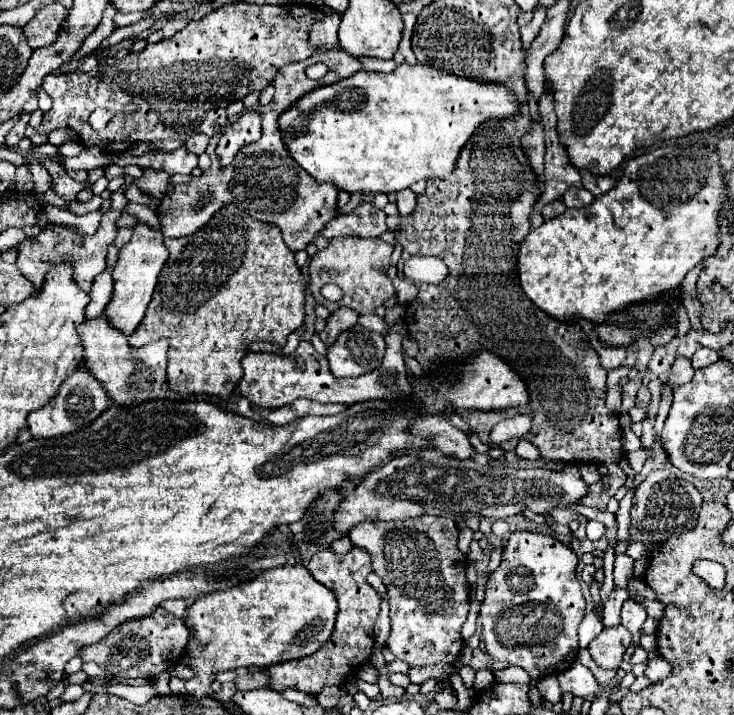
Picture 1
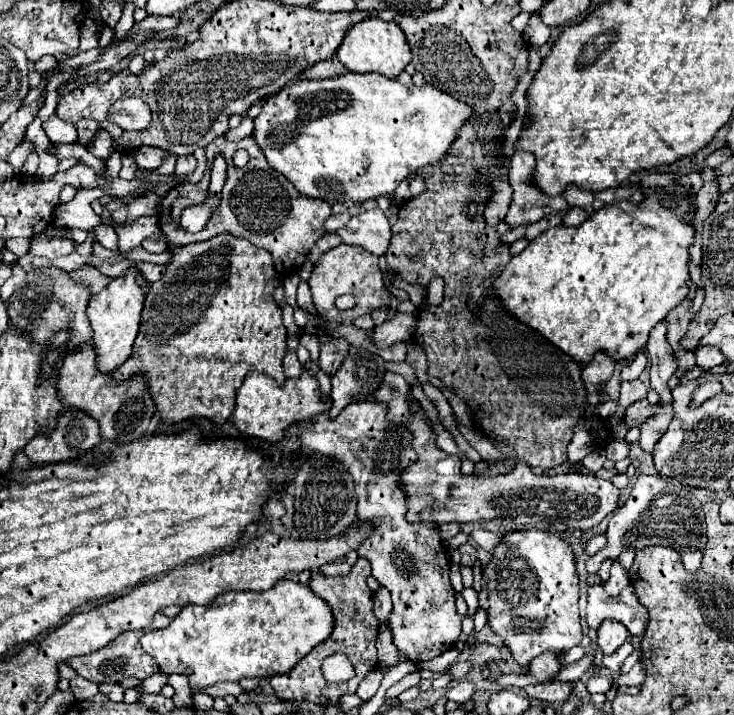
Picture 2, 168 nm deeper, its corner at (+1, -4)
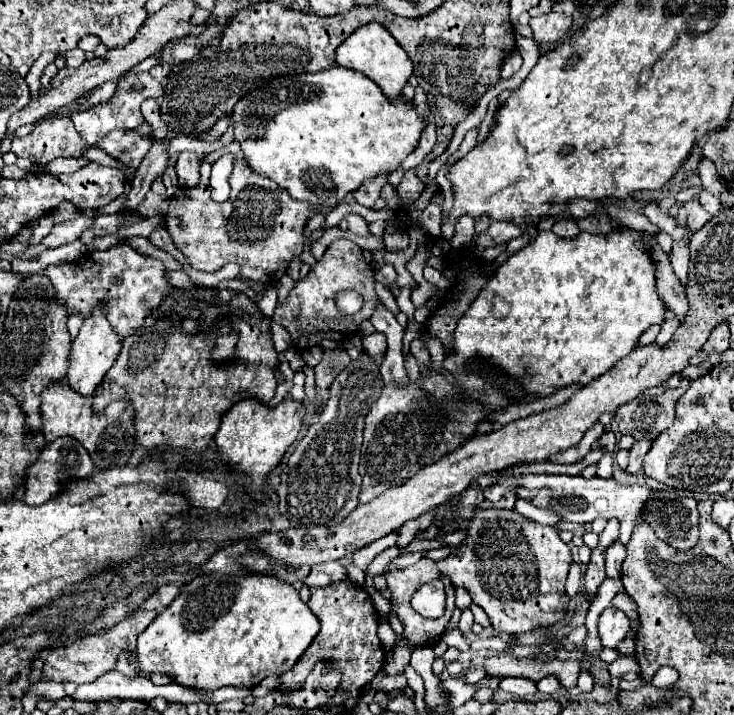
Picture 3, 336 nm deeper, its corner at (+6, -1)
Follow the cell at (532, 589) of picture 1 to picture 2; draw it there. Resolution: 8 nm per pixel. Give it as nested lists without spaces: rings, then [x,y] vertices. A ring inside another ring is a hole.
[[[523,529],[507,533],[501,539],[501,545],[495,549],[491,563],[485,569],[487,589],[489,589],[489,625],[491,629],[505,641],[513,659],[519,667],[527,669],[531,659],[545,651],[553,651],[555,655],[565,653],[567,649],[581,643],[581,617],[579,617],[579,575],[575,569],[573,549],[553,533],[541,529]]]

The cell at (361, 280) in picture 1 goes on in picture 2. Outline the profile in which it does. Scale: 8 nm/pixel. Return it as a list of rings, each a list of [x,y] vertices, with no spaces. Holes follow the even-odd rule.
[[[341,243],[339,247],[323,253],[309,277],[309,287],[311,287],[311,295],[313,295],[313,303],[317,307],[319,317],[323,317],[325,321],[335,321],[335,323],[351,323],[353,319],[371,313],[377,307],[383,305],[391,305],[391,301],[395,299],[393,293],[385,287],[385,283],[381,281],[383,275],[379,271],[379,257],[375,257],[373,253],[367,253],[365,249],[359,249],[355,245],[345,245]],[[339,295],[353,295],[357,299],[357,305],[353,309],[347,311],[339,311],[333,307],[333,299]]]

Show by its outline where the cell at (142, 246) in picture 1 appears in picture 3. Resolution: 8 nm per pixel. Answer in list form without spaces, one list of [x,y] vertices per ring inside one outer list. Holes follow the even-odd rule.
[[[96,308],[94,314],[90,318],[86,318],[84,324],[80,326],[80,332],[78,332],[76,340],[72,340],[72,350],[68,354],[68,372],[66,372],[66,382],[70,384],[70,388],[76,390],[78,394],[92,396],[96,386],[102,382],[104,374],[116,362],[116,356],[118,356],[120,348],[122,348],[122,344],[118,342],[116,332],[112,330],[110,322],[106,322],[102,310]]]

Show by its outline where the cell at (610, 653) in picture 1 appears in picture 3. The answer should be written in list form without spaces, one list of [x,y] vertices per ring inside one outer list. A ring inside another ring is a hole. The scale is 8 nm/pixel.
[[[606,608],[598,620],[598,632],[600,632],[602,646],[616,648],[616,644],[624,640],[626,634],[630,632],[630,620],[622,610]]]

